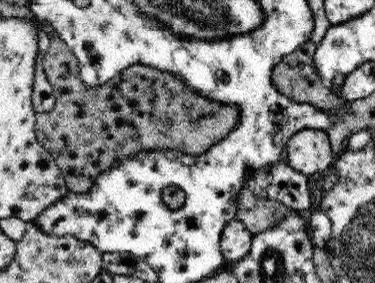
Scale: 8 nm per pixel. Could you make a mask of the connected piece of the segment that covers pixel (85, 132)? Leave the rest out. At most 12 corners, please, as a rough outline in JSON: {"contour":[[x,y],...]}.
{"contour":[[49,36],[36,138],[73,193],[141,151],[199,155],[240,120],[141,63],[86,87]]}

